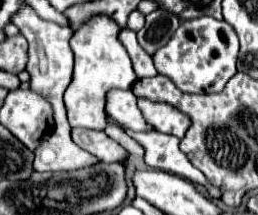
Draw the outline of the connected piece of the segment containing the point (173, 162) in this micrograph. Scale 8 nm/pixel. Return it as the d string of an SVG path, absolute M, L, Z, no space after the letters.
M127 129L127 133L145 147L145 163L151 169L161 169L161 171L167 171L167 173L175 173L175 175L179 175L183 179L189 179L191 183L201 183L201 185L207 187L211 197L219 199L217 187L211 187L205 181L203 173L191 165L191 161L179 149L179 139L177 137L157 133L157 131L133 133L133 131Z

